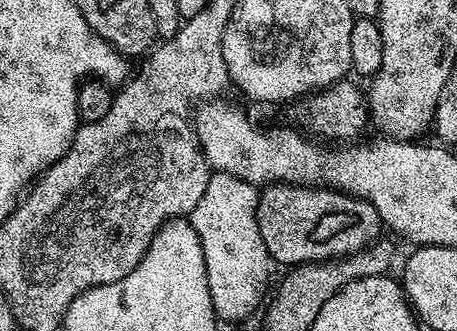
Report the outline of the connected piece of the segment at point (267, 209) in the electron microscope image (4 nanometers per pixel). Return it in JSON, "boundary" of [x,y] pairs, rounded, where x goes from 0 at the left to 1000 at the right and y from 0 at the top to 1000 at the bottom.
{"boundary":[[[630,550],[589,556],[569,577],[562,662],[591,782],[600,795],[617,792],[624,810],[656,804],[663,792],[755,779],[827,728],[838,698],[829,640],[803,604],[770,598],[744,574],[646,562]]]}

